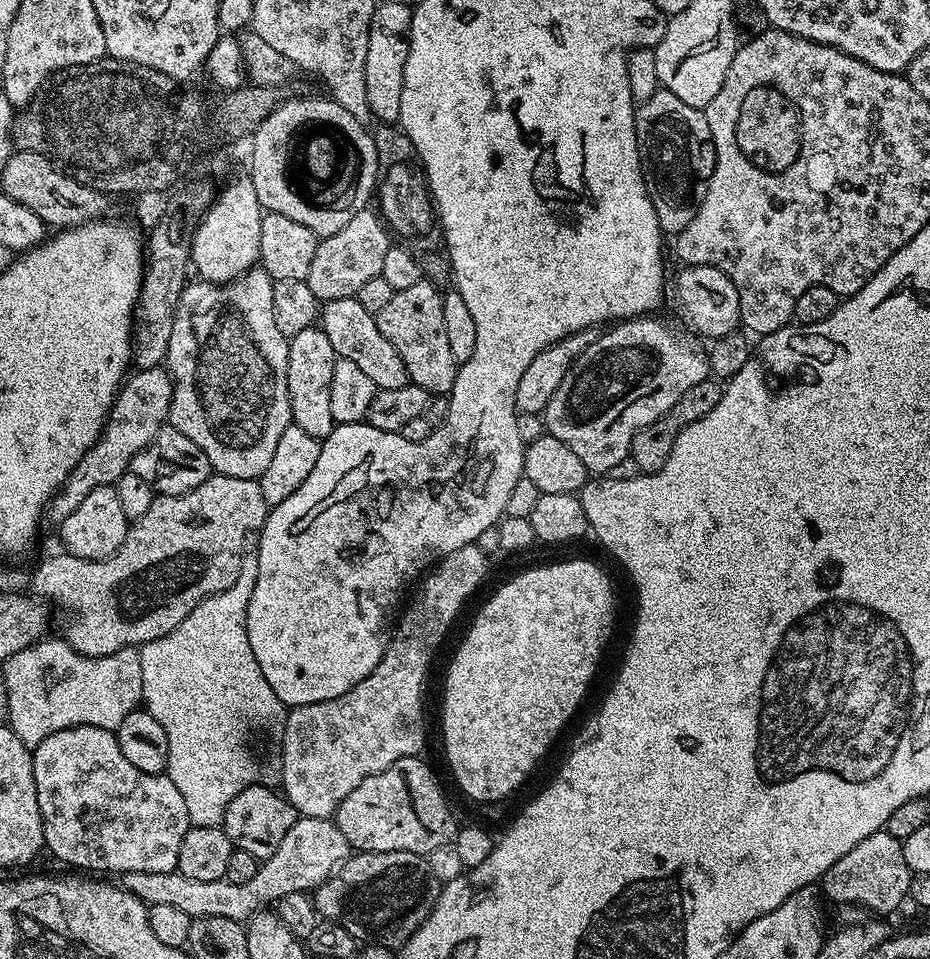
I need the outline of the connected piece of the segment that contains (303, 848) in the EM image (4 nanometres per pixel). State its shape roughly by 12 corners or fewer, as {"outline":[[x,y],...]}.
{"outline":[[300,816],[250,882],[126,872],[146,905],[247,922],[311,893],[349,855],[331,819]]}

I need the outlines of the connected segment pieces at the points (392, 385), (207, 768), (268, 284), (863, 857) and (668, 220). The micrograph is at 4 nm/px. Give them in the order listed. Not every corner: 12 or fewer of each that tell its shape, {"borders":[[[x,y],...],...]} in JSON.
{"borders":[[[355,296],[327,301],[323,328],[337,357],[377,389],[410,383],[398,350]],[[258,558],[138,648],[193,828],[257,783],[286,712],[254,658]],[[263,268],[185,283],[167,423],[259,480],[292,423]],[[862,838],[822,877],[836,904],[872,914],[907,901],[912,871],[902,842]],[[658,90],[635,109],[660,231],[679,234],[716,165],[703,111]]]}

